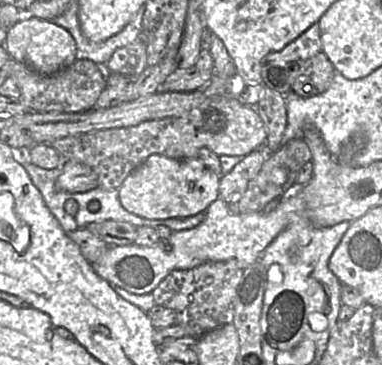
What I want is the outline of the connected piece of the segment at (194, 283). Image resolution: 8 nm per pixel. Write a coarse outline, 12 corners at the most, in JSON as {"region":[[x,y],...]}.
{"region":[[210,261],[152,291],[186,337],[232,323],[243,269]]}

